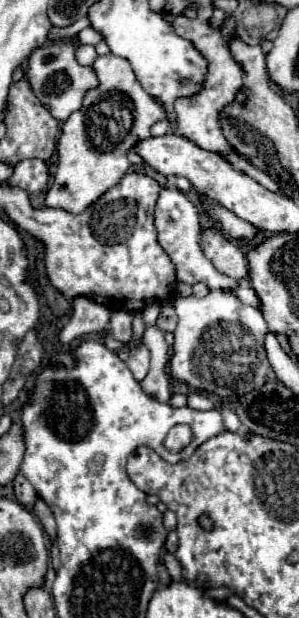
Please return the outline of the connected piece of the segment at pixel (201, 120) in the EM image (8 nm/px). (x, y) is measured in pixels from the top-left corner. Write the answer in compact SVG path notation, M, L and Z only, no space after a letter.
M229 17L227 23L221 27L221 29L211 29L211 27L203 27L207 29L205 33L197 33L195 27L175 27L175 33L187 41L191 41L199 53L207 59L207 75L203 79L203 91L199 91L199 95L193 95L191 99L177 99L175 101L175 127L173 127L173 135L179 135L179 137L187 137L191 139L197 147L201 149L207 149L207 151L215 151L215 153L225 153L227 159L233 163L235 169L247 173L251 179L255 179L259 185L263 185L267 191L273 191L273 193L280 193L280 187L278 183L273 181L267 173L255 169L249 161L245 161L243 157L235 155L233 153L233 147L227 143L227 139L223 137L221 129L219 129L219 111L231 103L235 99L235 93L241 89L241 77L243 77L243 69L233 61L231 53L227 51L225 43L231 39L231 33L235 31L235 19Z

